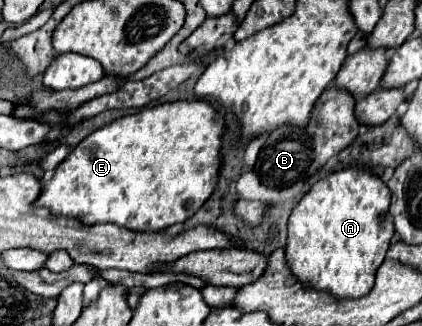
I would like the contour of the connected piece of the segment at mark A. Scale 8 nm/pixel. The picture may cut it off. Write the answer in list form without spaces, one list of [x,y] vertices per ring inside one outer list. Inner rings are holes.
[[[347,168],[313,184],[313,188],[293,208],[289,218],[285,258],[287,266],[291,268],[291,274],[303,286],[307,288],[313,286],[313,290],[329,292],[339,300],[367,296],[367,292],[371,292],[371,286],[375,282],[375,272],[385,260],[385,252],[389,250],[389,242],[395,234],[389,216],[389,202],[391,202],[389,188],[367,170]]]

